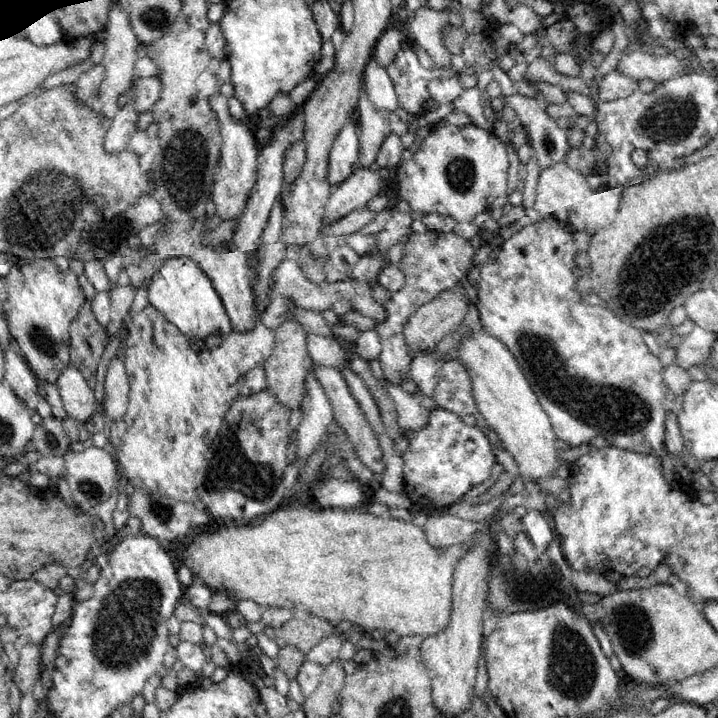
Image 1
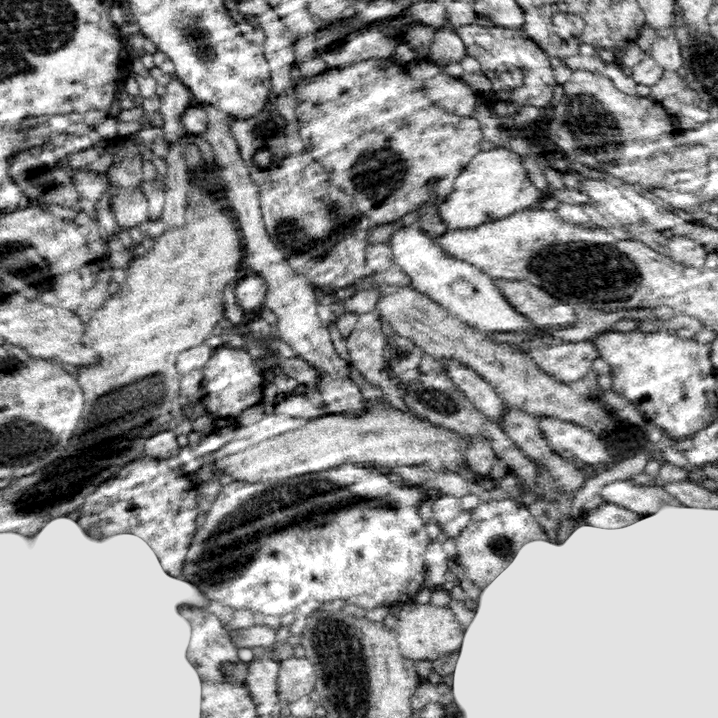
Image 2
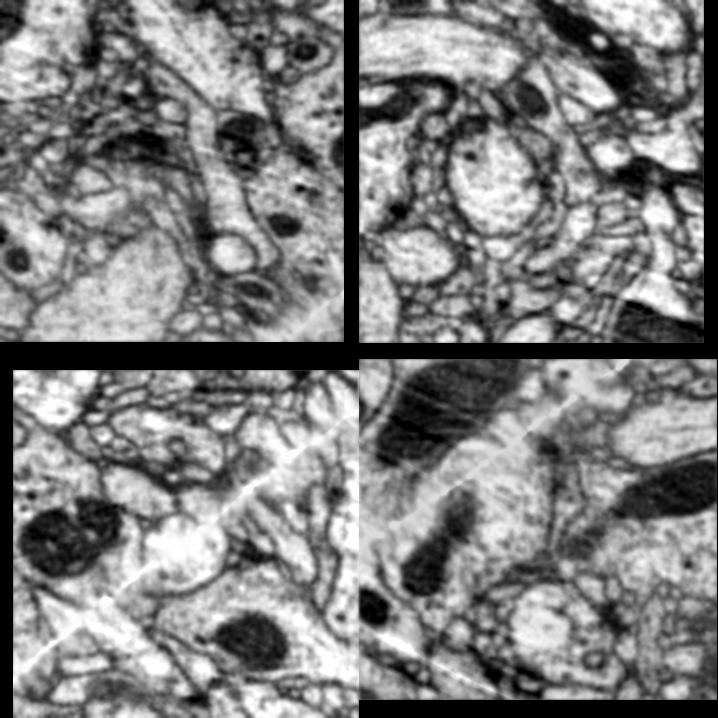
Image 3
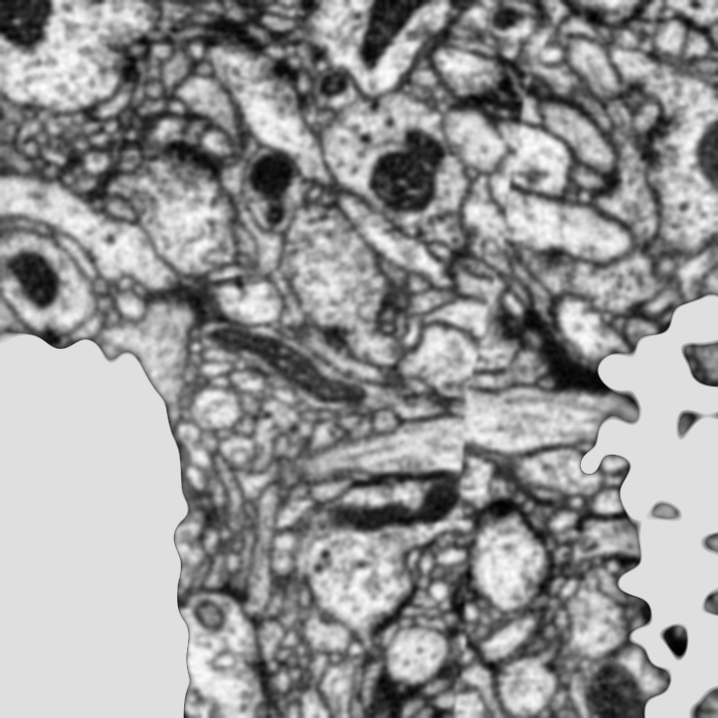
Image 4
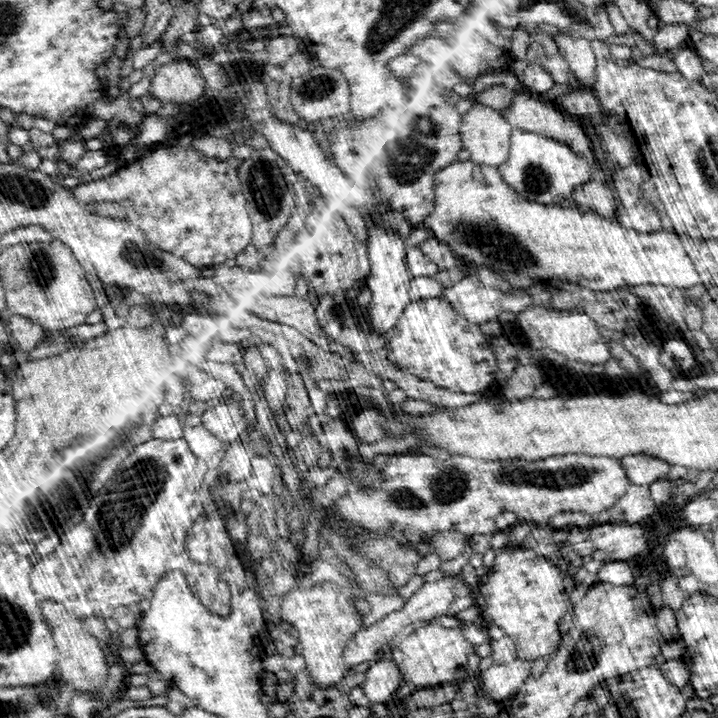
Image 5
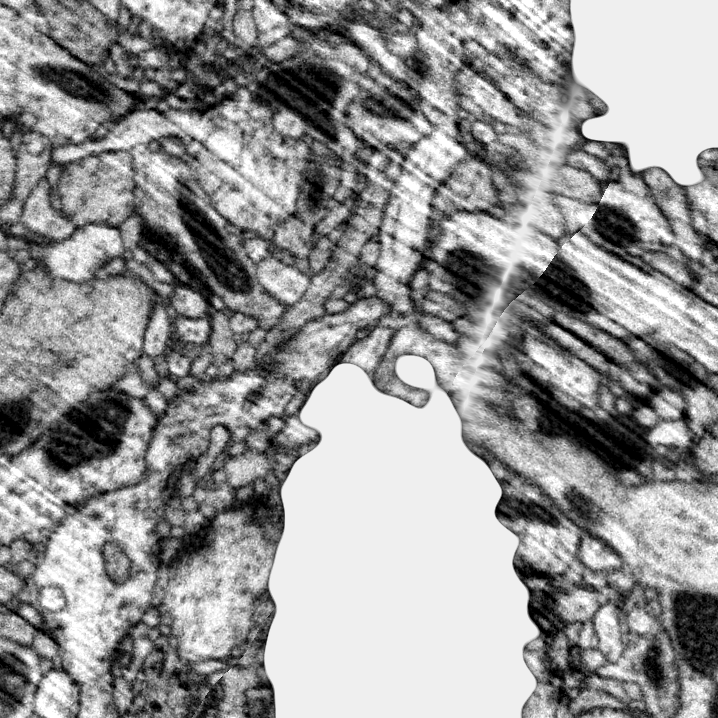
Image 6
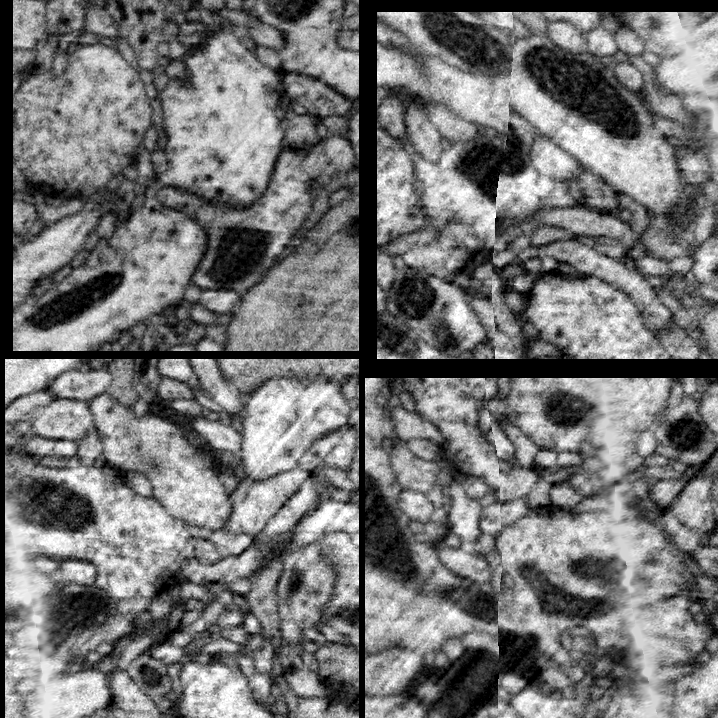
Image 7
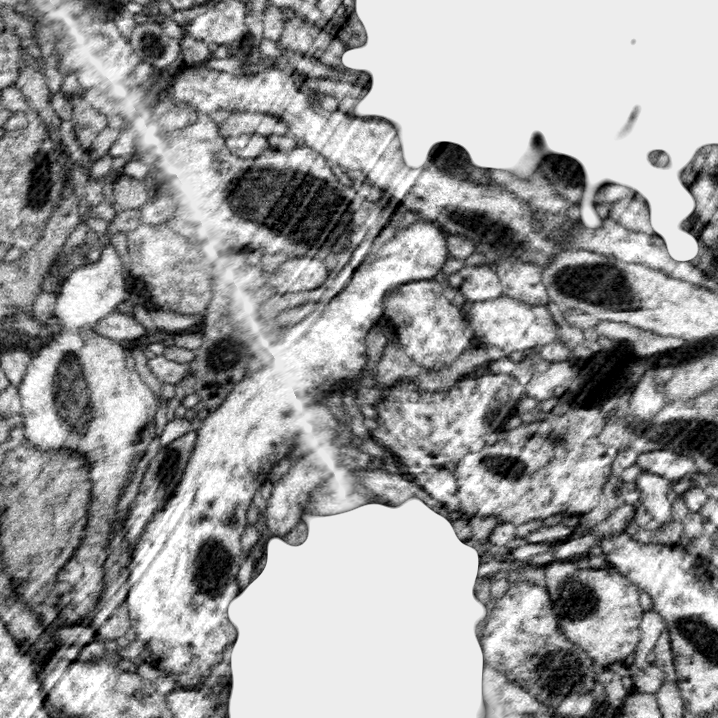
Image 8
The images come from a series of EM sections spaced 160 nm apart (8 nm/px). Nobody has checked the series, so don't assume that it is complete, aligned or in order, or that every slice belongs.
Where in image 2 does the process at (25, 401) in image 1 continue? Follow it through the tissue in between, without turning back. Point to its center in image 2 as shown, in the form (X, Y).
(501, 10)

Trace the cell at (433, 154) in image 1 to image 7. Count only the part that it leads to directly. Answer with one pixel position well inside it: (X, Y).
(626, 389)

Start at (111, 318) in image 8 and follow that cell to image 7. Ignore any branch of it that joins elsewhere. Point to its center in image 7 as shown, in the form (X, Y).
(222, 437)

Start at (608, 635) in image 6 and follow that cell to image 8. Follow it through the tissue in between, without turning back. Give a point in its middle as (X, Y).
(654, 495)

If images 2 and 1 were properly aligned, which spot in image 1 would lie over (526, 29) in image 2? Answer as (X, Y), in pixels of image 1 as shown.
(10, 324)

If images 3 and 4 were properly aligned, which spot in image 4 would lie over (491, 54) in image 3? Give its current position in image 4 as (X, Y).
(516, 429)

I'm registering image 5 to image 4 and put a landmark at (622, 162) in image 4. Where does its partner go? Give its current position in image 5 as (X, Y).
(616, 173)

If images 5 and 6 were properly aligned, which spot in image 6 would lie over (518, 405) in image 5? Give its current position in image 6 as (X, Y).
(495, 415)

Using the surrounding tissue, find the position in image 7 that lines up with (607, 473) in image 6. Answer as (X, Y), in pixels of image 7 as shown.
(479, 648)

